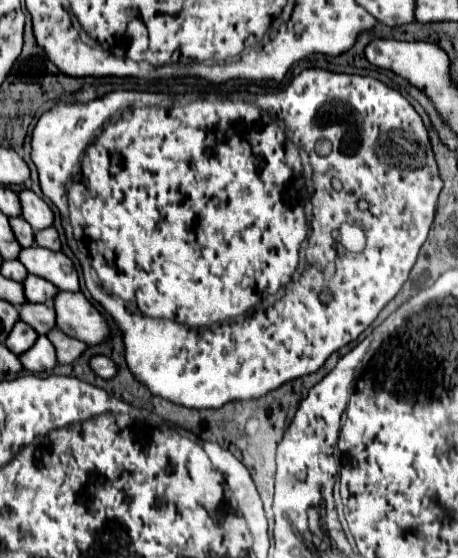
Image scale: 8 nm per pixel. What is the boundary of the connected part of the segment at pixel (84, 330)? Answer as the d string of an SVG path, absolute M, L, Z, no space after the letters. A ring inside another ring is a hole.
M58 292L54 298L58 328L88 346L102 344L110 338L110 326L102 312L82 292Z

